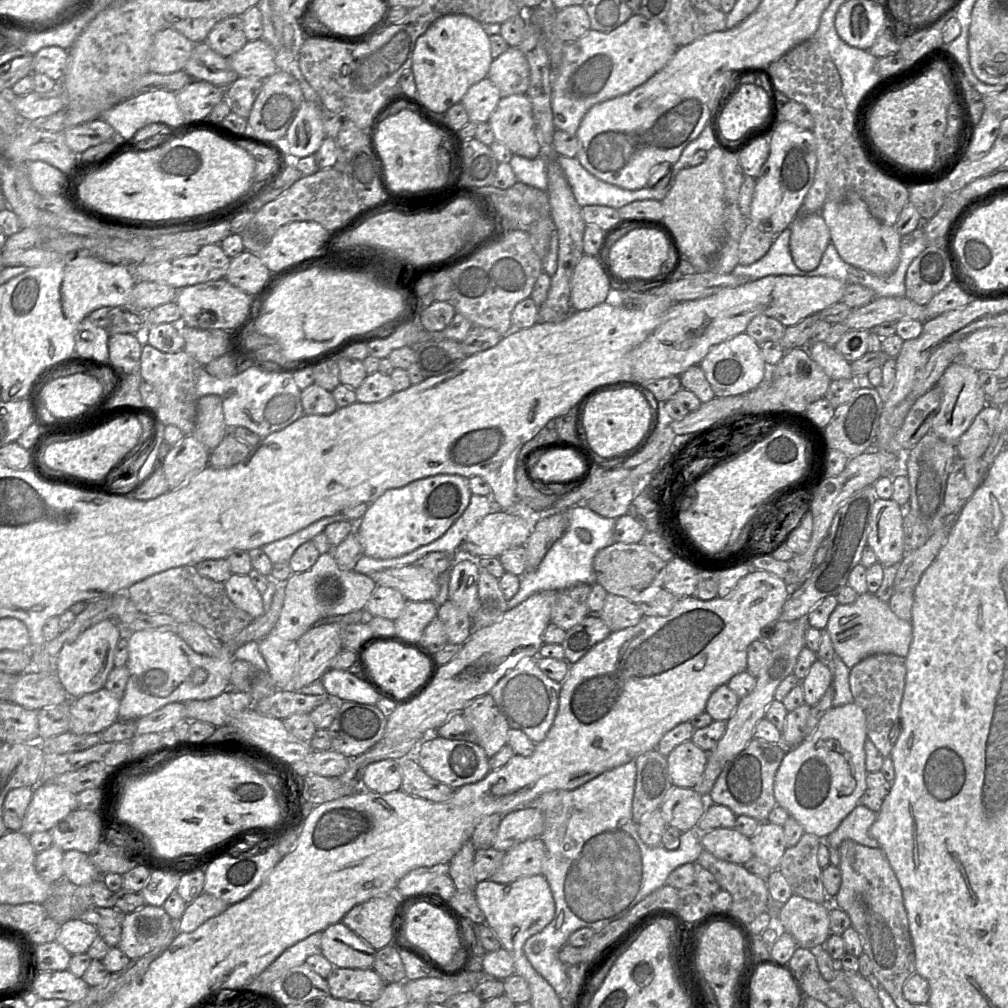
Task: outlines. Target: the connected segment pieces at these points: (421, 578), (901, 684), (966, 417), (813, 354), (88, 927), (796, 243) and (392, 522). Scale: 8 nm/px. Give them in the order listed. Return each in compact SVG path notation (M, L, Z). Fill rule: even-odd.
M418 563L387 568L369 574L377 586L399 591L407 601L434 601L439 592L438 575Z
M895 654L868 656L850 669L849 682L854 702L865 712L866 729L870 739L882 756L890 757L900 731L900 704L905 687L905 658Z
M953 361L946 368L937 385L942 390L942 398L939 410L932 420L930 431L939 438L956 444L977 414L986 406L987 396L981 387L978 371L959 361Z
M810 339L807 347L810 357L821 366L831 380L849 379L853 377L851 363L848 362L834 347L829 346L824 341L810 344Z
M72 919L60 925L55 941L73 956L85 954L97 936L98 931L94 925Z
M801 212L790 228L790 252L794 263L803 271L816 269L831 242L825 220L820 213Z
M438 474L389 489L367 507L355 525L363 555L392 559L410 553L442 536L467 508L472 493L468 478Z

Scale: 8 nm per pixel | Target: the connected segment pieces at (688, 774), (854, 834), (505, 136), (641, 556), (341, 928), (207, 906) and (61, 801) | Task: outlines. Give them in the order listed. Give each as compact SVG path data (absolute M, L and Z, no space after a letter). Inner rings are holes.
M685 741L676 746L667 756L669 776L676 787L694 788L705 771L709 752L693 741Z
M859 804L844 818L838 828L822 841L825 841L828 847L834 848L839 848L845 840L852 840L870 848L879 848L877 840L870 835L870 828L876 816L877 813Z
M526 94L502 97L488 122L495 140L505 144L514 155L529 159L541 155L532 106Z
M617 541L599 550L593 560L596 583L603 586L607 593L625 597L634 603L639 602L639 593L652 584L657 574L666 564L667 562L652 553L642 543Z
M342 922L323 931L321 954L334 967L372 969L376 951Z
M203 892L187 904L183 916L178 921L178 934L195 931L208 919L222 914L229 906L225 901Z
M39 782L23 818L20 832L27 836L50 831L77 809L77 794L54 782Z

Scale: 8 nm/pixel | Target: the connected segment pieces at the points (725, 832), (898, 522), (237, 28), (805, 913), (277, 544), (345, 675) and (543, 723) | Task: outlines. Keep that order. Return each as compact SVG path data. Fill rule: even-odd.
M717 828L701 832L700 841L704 850L730 863L743 865L754 856L750 838L735 828Z
M877 498L872 506L870 531L867 538L869 545L882 566L899 564L904 556L903 517L905 509L893 499Z
M233 15L217 22L210 30L205 42L224 57L229 57L241 50L248 42L242 17Z
M801 896L792 897L777 909L777 925L781 931L789 933L798 946L817 951L824 948L830 936L830 904L819 904Z
M342 514L324 517L296 533L268 543L261 547L273 564L288 563L294 551L303 543L312 540L314 536L323 532L325 527L331 523L345 520Z
M330 668L322 675L320 681L330 696L344 701L380 704L384 709L388 709L370 686L347 670Z
M524 657L495 684L489 695L507 719L510 728L522 730L537 744L546 738L554 723L561 688L562 683L550 679L538 667L536 657Z

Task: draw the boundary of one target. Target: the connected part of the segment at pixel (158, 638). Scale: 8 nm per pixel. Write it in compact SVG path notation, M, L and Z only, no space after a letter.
M276 582L271 606L262 616L254 619L215 657L195 652L177 633L172 631L140 630L127 633L129 679L118 710L118 721L137 721L173 702L214 698L229 688L234 652L250 641L260 641L275 627L284 601L284 582Z

